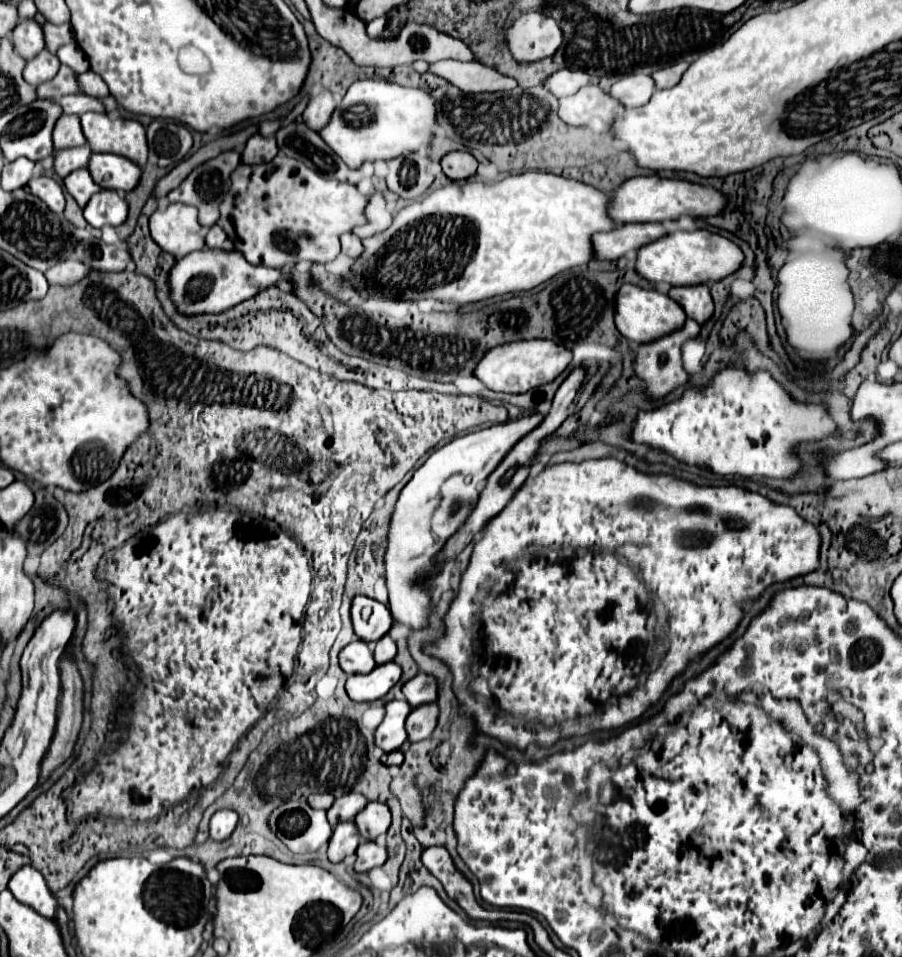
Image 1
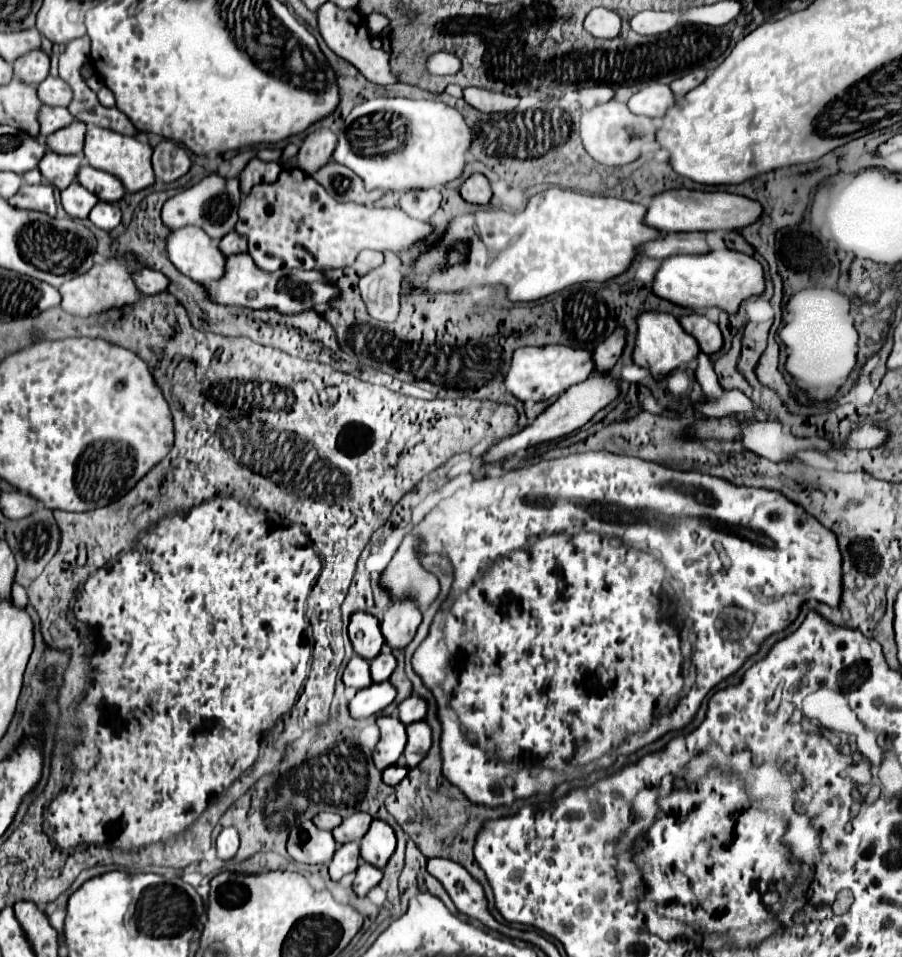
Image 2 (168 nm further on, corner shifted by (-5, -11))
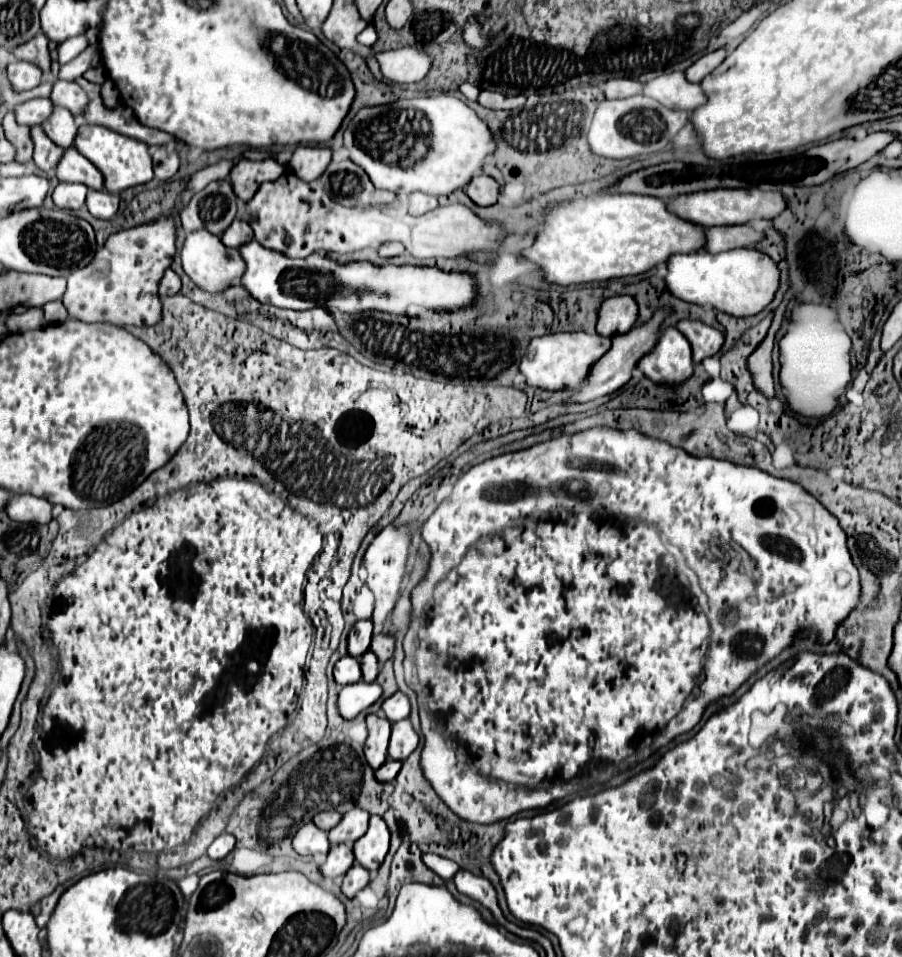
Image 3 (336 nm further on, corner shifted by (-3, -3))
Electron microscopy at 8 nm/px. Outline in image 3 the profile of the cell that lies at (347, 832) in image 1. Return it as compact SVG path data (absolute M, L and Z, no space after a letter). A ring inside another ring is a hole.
M335 844L329 850L327 862L319 868L319 872L325 878L335 878L335 876L343 876L351 866L353 866L355 858L353 858L353 848L349 844Z

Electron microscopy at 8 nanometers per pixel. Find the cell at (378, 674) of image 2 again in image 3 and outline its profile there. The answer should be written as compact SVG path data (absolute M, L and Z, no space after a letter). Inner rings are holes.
M369 650L369 652L365 652L365 654L361 656L359 664L361 664L361 670L363 670L363 680L365 680L365 682L375 682L377 674L379 674L377 656Z

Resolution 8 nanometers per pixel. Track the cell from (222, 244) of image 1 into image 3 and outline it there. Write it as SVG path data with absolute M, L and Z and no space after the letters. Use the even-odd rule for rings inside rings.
M233 220L233 224L223 232L221 240L229 248L241 248L249 240L253 240L253 230L245 220Z

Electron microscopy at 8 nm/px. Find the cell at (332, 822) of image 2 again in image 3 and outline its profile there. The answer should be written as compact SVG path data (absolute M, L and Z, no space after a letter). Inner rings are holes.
M331 810L331 812L321 812L321 814L317 814L317 816L313 818L313 822L315 822L315 826L319 826L319 828L323 828L323 830L329 832L333 826L337 826L337 824L341 822L341 814L335 812L335 810Z

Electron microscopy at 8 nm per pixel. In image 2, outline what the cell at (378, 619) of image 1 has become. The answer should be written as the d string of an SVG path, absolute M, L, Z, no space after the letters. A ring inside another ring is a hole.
M355 612L351 616L349 640L355 652L365 660L373 660L381 652L381 646L385 644L385 638L379 628L379 620L367 612Z

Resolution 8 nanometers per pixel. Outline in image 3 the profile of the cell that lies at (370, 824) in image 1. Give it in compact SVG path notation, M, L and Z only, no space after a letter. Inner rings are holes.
M371 816L369 830L353 846L355 860L369 872L375 872L381 866L387 850L389 850L389 828L379 816Z

